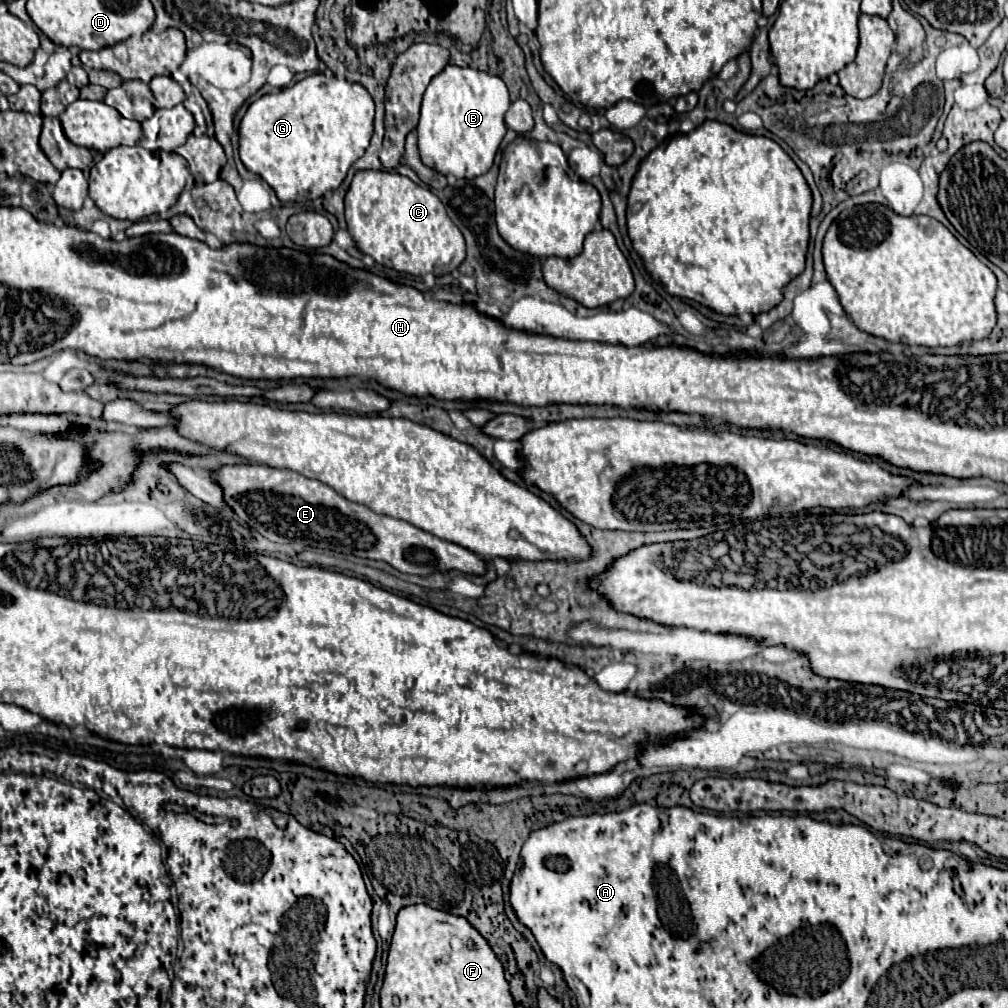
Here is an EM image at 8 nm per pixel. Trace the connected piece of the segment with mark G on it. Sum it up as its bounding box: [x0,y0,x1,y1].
[238,73,374,201]

